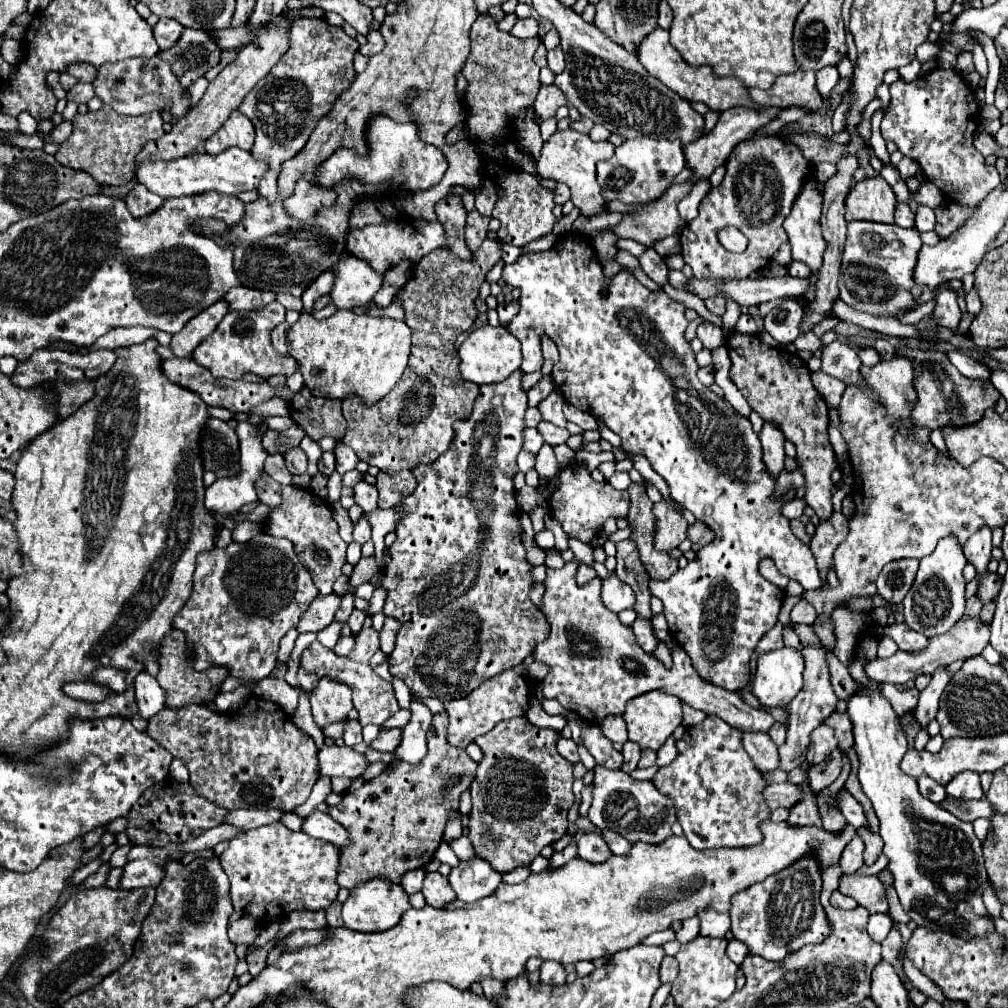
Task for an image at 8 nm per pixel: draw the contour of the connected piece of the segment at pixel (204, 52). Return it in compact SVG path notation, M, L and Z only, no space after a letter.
M184 29L180 41L170 49L158 53L158 57L172 65L182 87L190 87L196 79L204 77L208 69L218 65L222 49L216 37L208 29Z

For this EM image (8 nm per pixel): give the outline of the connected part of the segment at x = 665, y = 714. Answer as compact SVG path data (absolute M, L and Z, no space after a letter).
M656 689L628 701L622 717L628 725L628 739L658 751L674 729L682 725L682 701Z

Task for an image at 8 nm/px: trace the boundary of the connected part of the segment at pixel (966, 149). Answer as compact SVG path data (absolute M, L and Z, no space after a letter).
M934 69L928 75L918 77L912 83L906 83L902 77L890 85L890 109L886 111L884 119L882 119L882 137L886 141L896 143L898 151L902 151L902 155L908 155L912 159L916 159L920 163L920 169L924 173L924 177L928 181L932 181L942 193L946 195L956 195L954 201L962 203L962 205L978 205L992 189L996 189L1000 185L1000 175L995 167L984 165L984 157L976 151L974 147L974 133L980 125L978 119L978 109L972 109L970 105L974 105L974 93L972 89L966 87L964 77L960 73L956 73L954 69Z

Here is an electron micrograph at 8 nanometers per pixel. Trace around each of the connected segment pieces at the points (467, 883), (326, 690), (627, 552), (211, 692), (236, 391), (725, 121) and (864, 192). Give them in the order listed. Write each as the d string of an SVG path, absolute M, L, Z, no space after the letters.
M472 857L468 861L460 861L448 875L452 889L458 899L472 903L496 891L502 883L502 873L498 873L490 861L482 857Z
M324 677L324 681L320 681L320 685L316 685L316 689L310 693L310 705L314 723L320 729L332 725L334 721L344 721L354 707L348 685L328 681L328 677Z
M624 539L620 543L616 543L616 549L618 549L618 565L616 565L616 575L620 581L628 583L634 593L636 593L636 613L640 617L646 617L650 619L652 617L652 611L650 611L650 599L652 599L652 593L648 589L648 581L650 581L650 575L640 559L640 553L636 549L636 543L632 539Z
M174 629L168 637L164 637L162 641L162 647L160 647L160 657L158 657L158 663L160 663L160 673L158 673L158 681L160 681L160 687L164 687L164 691L168 693L168 707L170 709L178 709L180 705L208 705L214 701L214 697L220 693L220 685L222 681L230 675L230 671L226 667L208 667L206 671L196 671L192 667L192 653L188 653L188 643L186 643L186 633L184 631L178 631Z
M164 359L164 373L168 373L170 381L176 381L180 385L184 385L186 389L192 389L194 393L198 393L202 397L204 403L208 403L210 407L226 407L234 413L250 413L252 407L270 401L272 397L282 397L284 401L292 403L292 399L298 395L298 391L292 391L288 385L282 387L272 387L268 381L262 383L246 383L240 379L216 379L208 369L204 369L202 365L198 365L192 359Z
M736 107L736 109L728 109L728 111L722 111L716 127L706 133L704 137L700 137L698 141L694 141L692 145L686 145L684 147L684 155L686 155L686 161L688 161L688 167L692 167L696 171L696 177L690 179L690 181L696 181L700 177L710 177L712 171L718 167L718 165L724 165L728 155L732 153L732 149L742 143L746 137L750 137L756 129L764 127L768 121L776 119L778 113L782 111L782 107L764 107L764 109L752 109L752 107Z
M882 177L856 183L846 197L846 221L894 223L896 197Z

